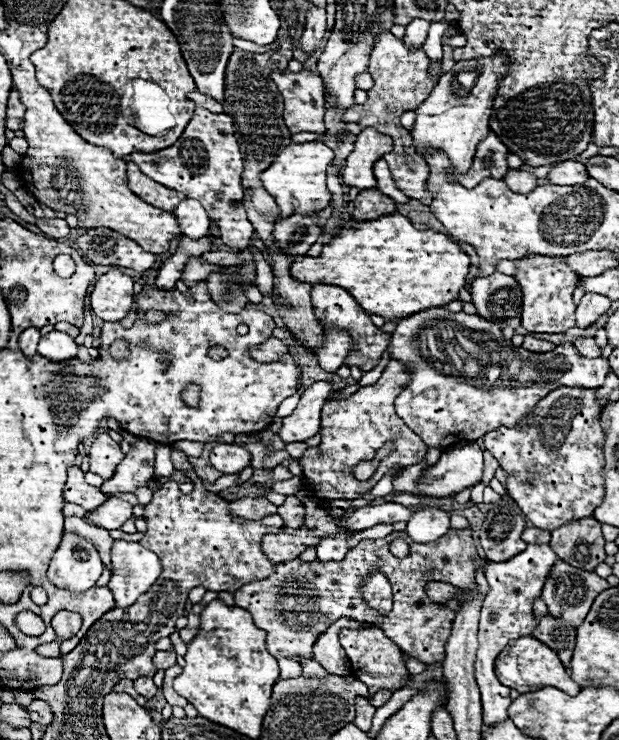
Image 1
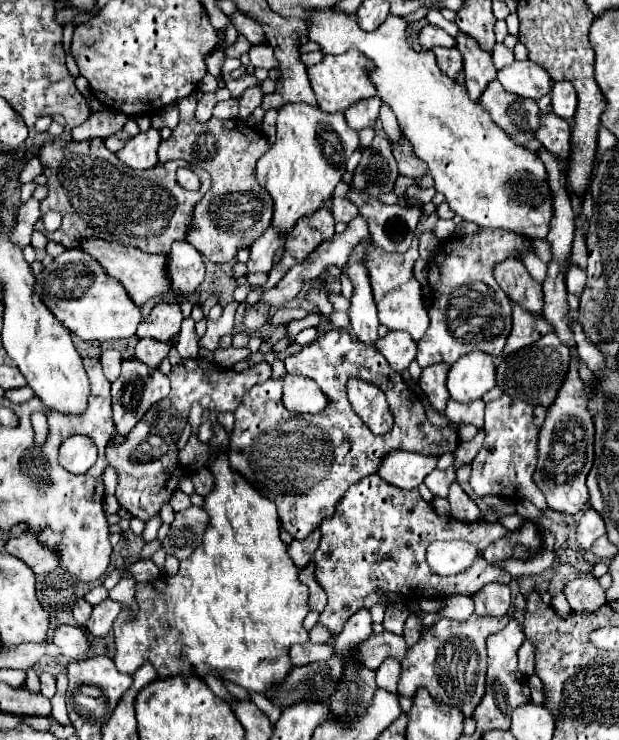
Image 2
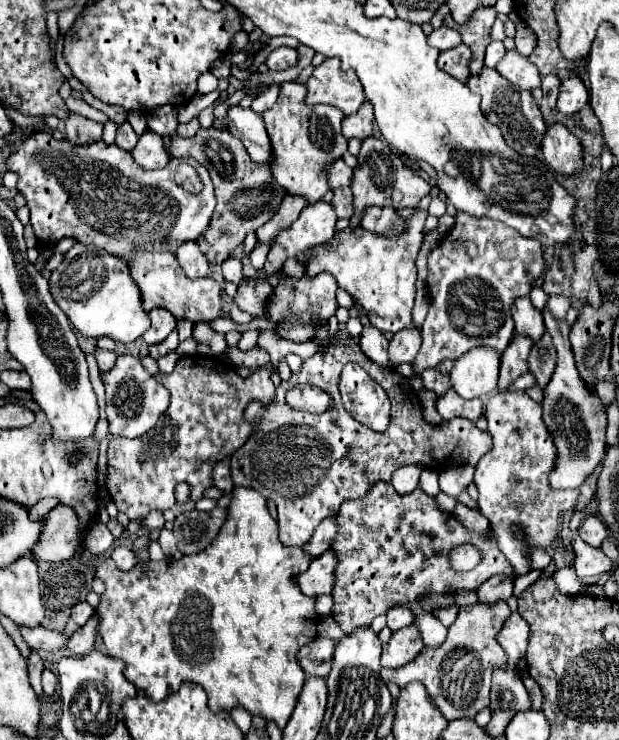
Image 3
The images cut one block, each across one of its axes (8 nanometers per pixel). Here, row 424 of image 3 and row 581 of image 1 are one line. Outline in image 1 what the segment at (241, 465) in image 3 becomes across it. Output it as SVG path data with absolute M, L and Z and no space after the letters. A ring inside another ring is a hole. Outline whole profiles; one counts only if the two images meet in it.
M450 528L444 538L418 544L408 542L410 538L402 530L392 532L382 540L360 540L358 546L350 548L342 562L322 562L318 558L312 562L304 562L300 558L280 562L272 576L244 584L236 590L234 602L252 614L258 628L268 632L268 652L276 658L312 658L312 646L318 636L324 634L324 630L328 630L328 626L338 618L352 618L360 622L374 622L378 626L384 624L385 634L400 646L402 652L420 658L426 664L440 664L444 660L444 646L456 614L446 608L446 604L432 602L424 592L424 586L428 582L448 582L460 588L476 588L476 570L484 572L488 562L478 556L470 534L470 528ZM394 538L404 538L410 544L410 554L406 558L390 554L388 544ZM372 572L386 574L392 587L393 608L386 616L370 608L360 592L364 576Z

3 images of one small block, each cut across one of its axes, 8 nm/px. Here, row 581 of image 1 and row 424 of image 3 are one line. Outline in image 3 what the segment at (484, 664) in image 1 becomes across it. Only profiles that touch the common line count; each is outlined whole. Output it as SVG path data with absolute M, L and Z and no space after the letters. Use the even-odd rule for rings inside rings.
M496 392L490 396L484 418L492 434L492 450L476 464L474 484L478 486L478 510L490 520L498 546L518 576L530 572L530 558L526 552L532 548L548 550L558 540L560 514L572 512L578 504L580 490L556 490L550 486L548 476L556 466L556 446L542 420L542 408L526 392ZM518 526L524 540L518 540L512 528Z

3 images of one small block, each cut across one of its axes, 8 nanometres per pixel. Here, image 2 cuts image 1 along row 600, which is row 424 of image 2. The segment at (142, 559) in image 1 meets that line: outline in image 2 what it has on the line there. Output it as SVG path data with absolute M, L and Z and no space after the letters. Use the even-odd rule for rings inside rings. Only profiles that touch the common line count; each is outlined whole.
M124 360L122 362L122 374L116 382L112 382L112 410L114 410L114 424L116 432L120 436L126 436L136 422L142 418L146 410L150 410L154 404L164 400L170 394L170 380L166 374L162 374L158 368L150 368L140 360Z

